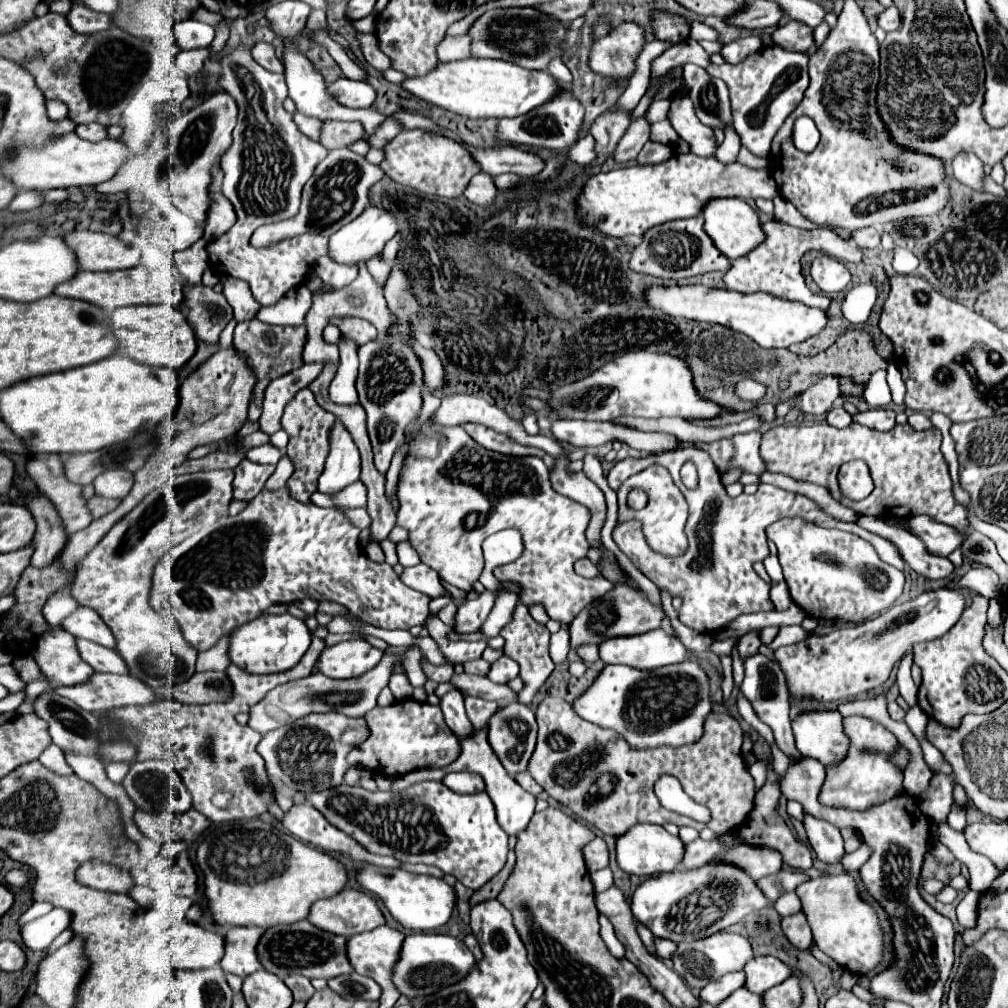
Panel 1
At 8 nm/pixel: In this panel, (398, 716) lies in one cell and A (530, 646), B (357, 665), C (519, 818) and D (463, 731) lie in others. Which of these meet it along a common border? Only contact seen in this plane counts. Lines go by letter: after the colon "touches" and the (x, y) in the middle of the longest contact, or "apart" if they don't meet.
A: apart
B: apart
C: touches (433, 767)
D: touches (447, 724)

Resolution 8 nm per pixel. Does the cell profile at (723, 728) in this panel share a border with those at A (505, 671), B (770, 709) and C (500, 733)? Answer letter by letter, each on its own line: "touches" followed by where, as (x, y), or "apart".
A: apart
B: apart
C: touches (535, 740)

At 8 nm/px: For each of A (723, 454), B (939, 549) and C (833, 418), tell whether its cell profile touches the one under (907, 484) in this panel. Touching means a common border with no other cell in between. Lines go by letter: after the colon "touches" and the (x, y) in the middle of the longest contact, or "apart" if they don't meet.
A: touches (760, 453)
B: touches (935, 521)
C: touches (836, 427)

